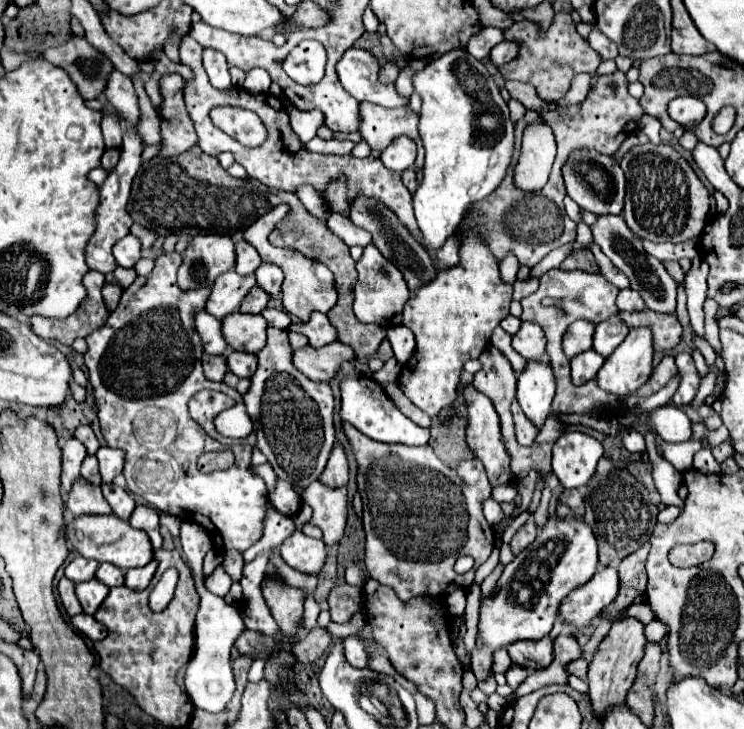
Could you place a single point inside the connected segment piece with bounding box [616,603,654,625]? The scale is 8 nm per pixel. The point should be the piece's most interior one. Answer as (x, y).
(641, 610)

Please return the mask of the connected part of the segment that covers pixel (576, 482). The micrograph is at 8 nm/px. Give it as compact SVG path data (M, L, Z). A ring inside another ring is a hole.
M570 431L554 443L552 471L564 489L578 489L594 475L596 463L602 455L604 447L600 441L586 433Z

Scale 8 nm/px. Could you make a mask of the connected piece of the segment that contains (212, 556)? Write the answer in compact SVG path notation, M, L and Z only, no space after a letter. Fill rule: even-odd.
M211 549L208 551L203 562L204 578L206 579L206 577L208 577L208 575L210 575L210 573L212 573L217 566L222 564L223 560L223 555L219 550Z

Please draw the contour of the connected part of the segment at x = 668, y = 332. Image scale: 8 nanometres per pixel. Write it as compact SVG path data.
M644 309L634 313L620 313L620 319L628 327L650 327L654 333L654 349L660 353L674 349L682 335L682 325L676 315L664 315Z

